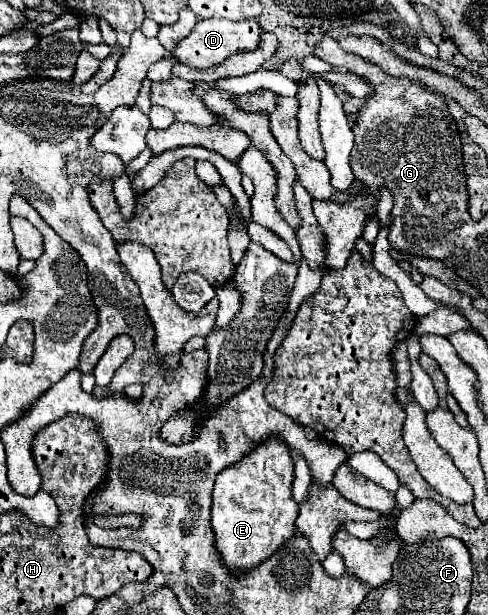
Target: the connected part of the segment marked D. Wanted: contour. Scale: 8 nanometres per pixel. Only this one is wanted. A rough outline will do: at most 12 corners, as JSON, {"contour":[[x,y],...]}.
{"contour":[[202,20],[174,56],[212,68],[236,52],[256,50],[254,20]]}

